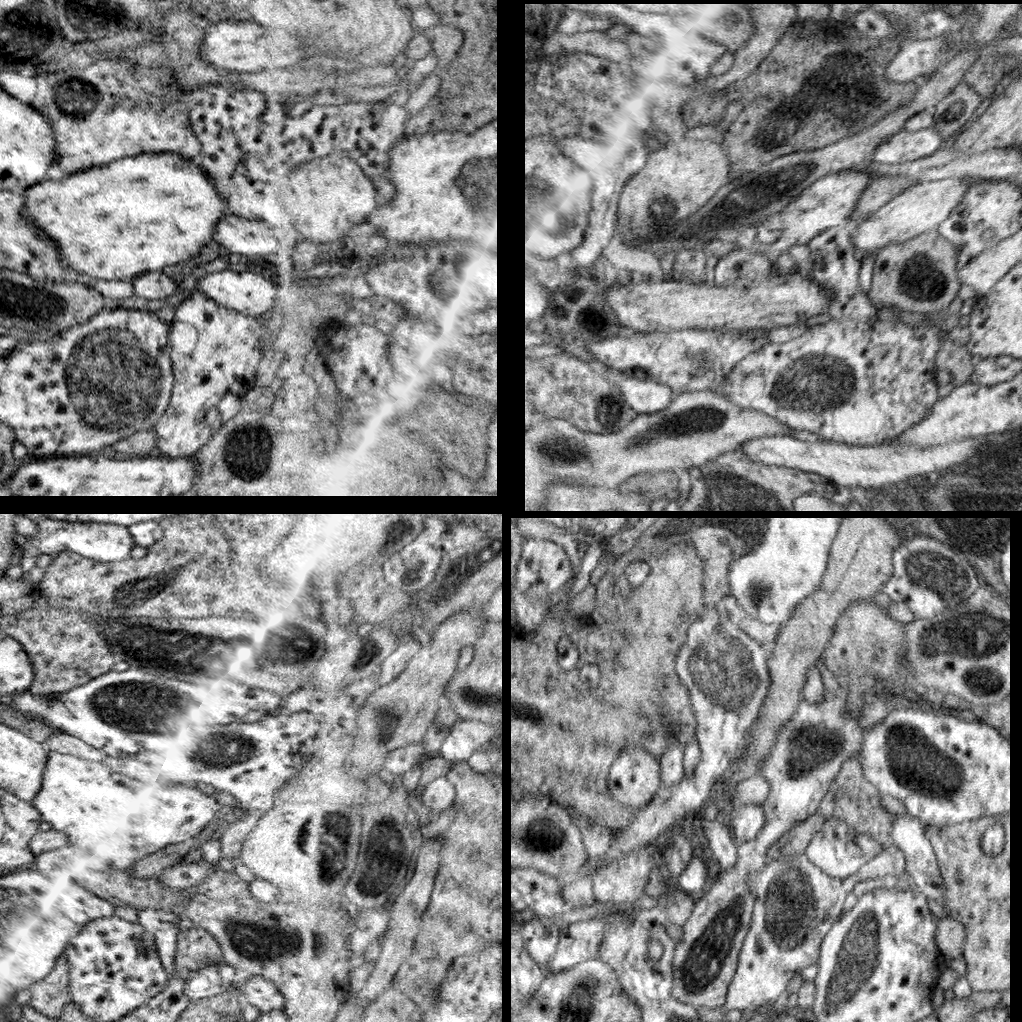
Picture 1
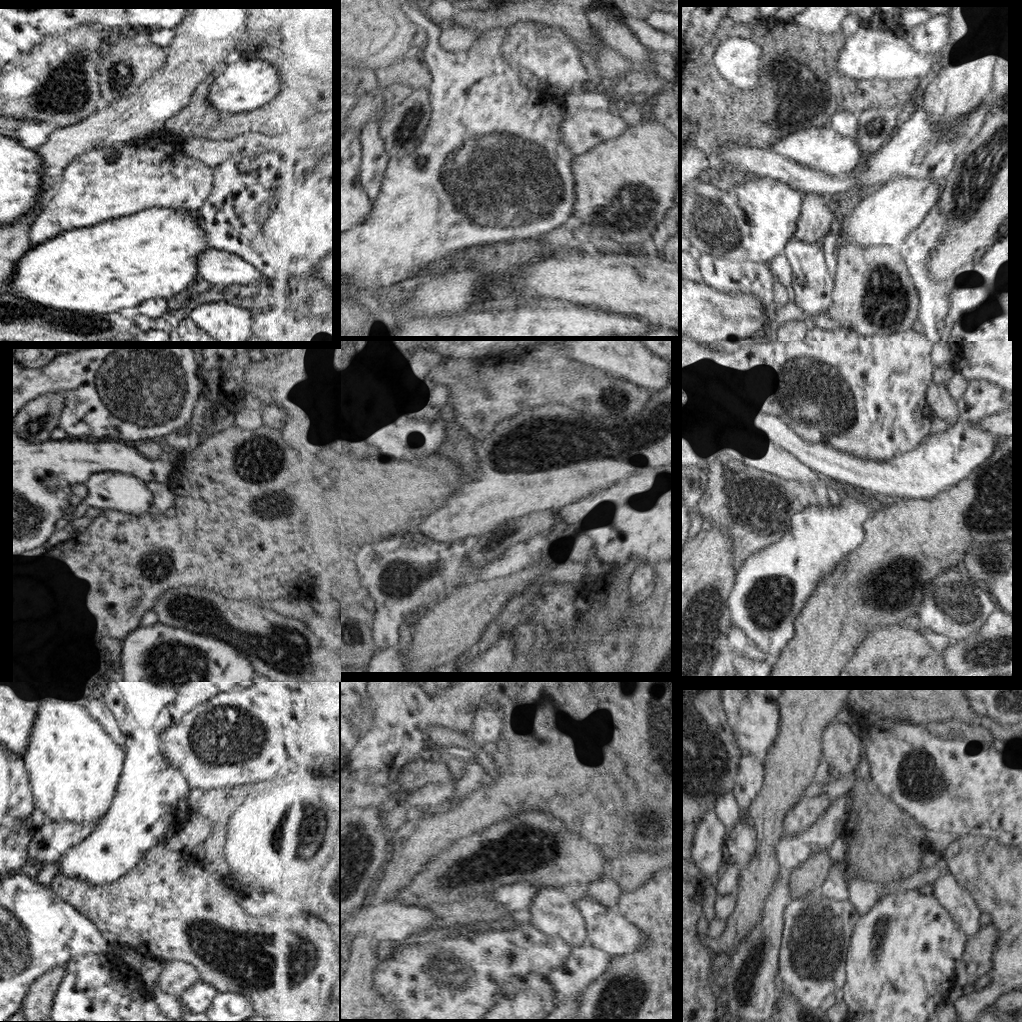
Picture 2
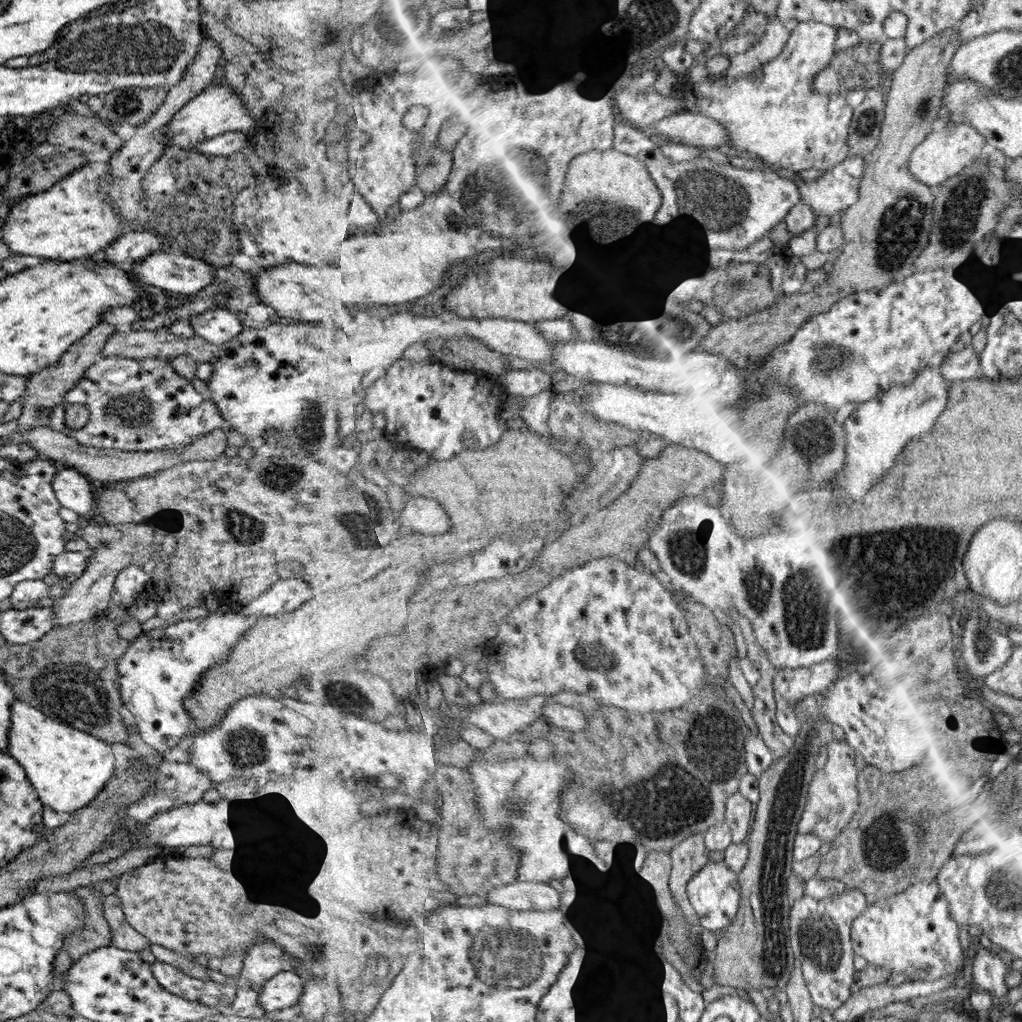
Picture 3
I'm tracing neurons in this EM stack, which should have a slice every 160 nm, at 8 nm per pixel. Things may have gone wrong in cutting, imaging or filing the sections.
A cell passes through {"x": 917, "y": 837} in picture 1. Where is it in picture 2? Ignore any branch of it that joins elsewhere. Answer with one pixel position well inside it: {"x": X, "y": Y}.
{"x": 957, "y": 900}

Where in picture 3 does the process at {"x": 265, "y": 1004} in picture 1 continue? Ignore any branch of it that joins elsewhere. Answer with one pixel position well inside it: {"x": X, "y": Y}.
{"x": 283, "y": 990}

